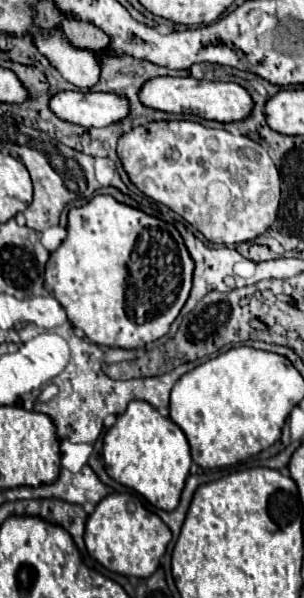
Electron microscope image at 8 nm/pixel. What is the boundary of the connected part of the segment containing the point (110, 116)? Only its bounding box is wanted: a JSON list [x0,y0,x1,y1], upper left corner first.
[49,91,129,127]

